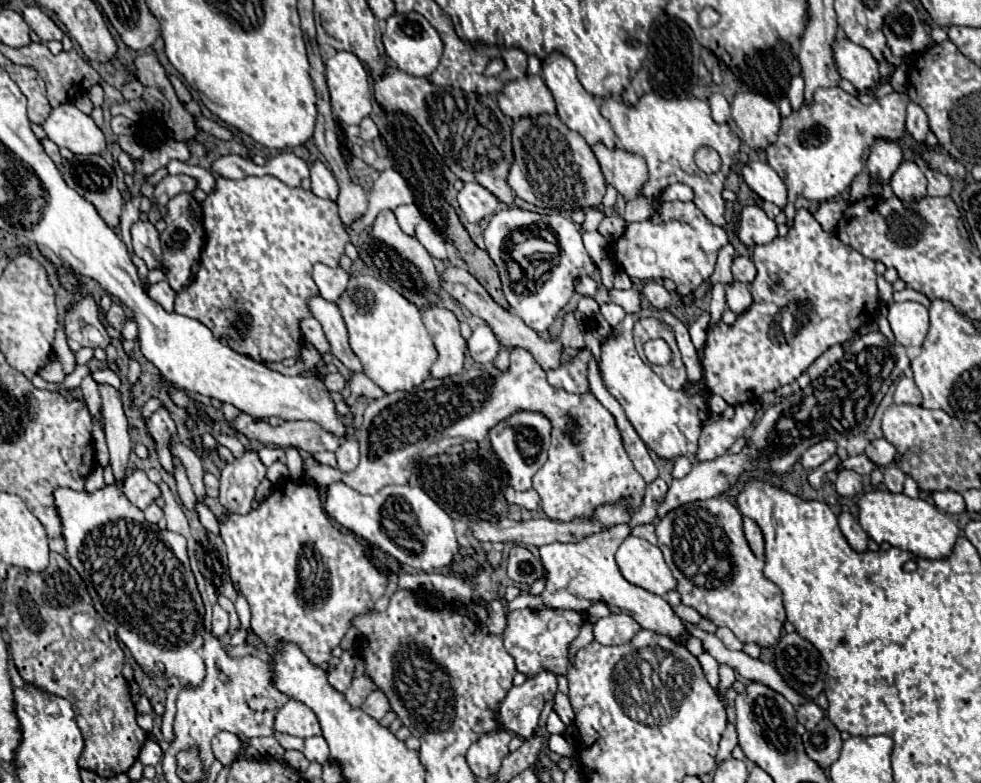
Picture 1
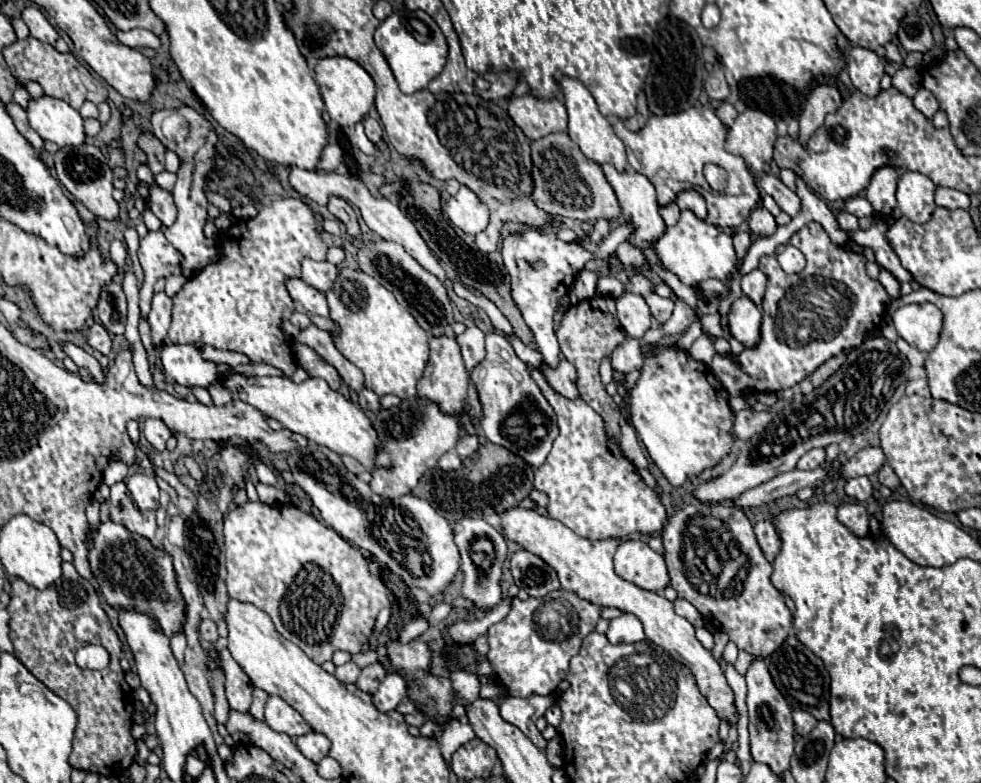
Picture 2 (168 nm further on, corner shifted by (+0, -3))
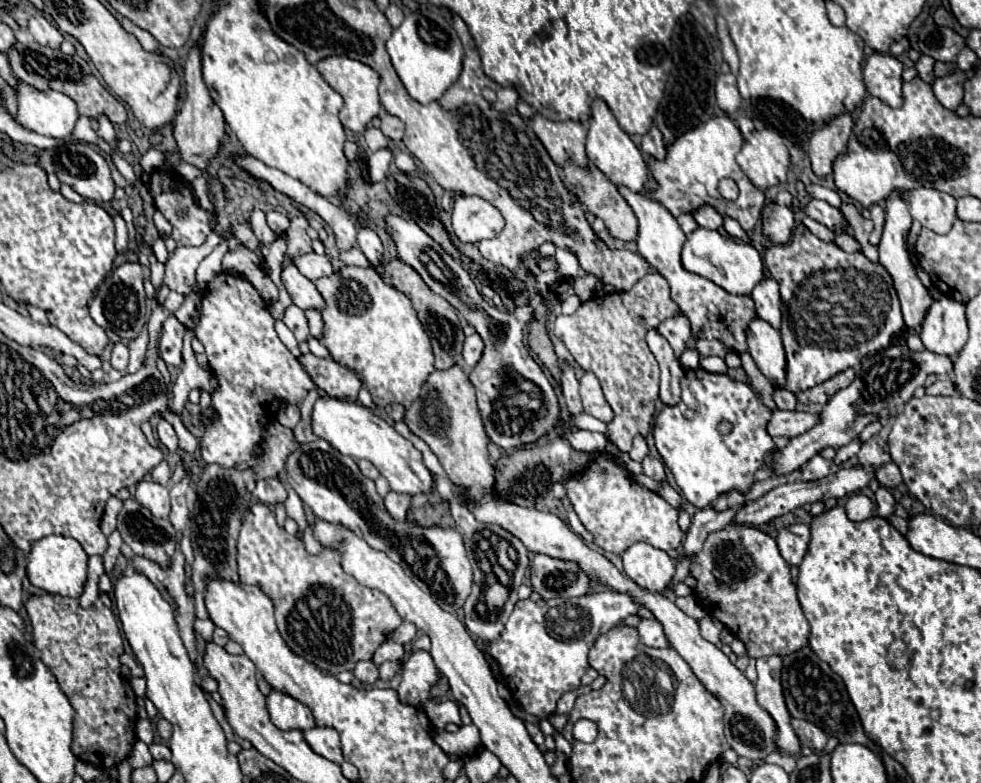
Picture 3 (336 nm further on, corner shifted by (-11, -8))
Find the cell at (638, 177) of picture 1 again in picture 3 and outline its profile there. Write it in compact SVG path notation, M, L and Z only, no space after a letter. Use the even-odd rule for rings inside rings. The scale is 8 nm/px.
M621 186L619 194L625 198L625 202L633 208L637 220L639 220L639 236L637 236L637 248L643 260L647 260L659 274L663 274L671 286L671 298L677 302L683 310L683 314L691 322L691 330L695 338L707 338L707 340L721 340L725 344L727 352L743 354L747 352L747 324L757 318L755 304L749 296L733 296L719 288L717 284L711 284L711 280L703 276L695 276L693 272L687 272L681 264L681 248L685 244L685 234L679 228L677 220L667 212L661 204L649 200L647 196L639 192L631 192L629 188Z

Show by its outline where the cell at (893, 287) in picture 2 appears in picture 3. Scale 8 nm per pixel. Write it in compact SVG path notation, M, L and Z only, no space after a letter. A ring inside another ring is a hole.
M891 196L885 202L885 212L887 212L887 222L885 222L881 242L879 242L879 262L887 268L887 272L893 278L893 286L895 286L895 290L899 294L899 300L901 300L901 310L903 310L905 324L911 330L919 332L919 324L923 324L923 316L927 314L927 308L933 304L933 298L931 298L929 290L917 278L915 266L911 264L911 258L909 258L909 246L907 246L907 232L911 228L909 206L907 206L903 196Z

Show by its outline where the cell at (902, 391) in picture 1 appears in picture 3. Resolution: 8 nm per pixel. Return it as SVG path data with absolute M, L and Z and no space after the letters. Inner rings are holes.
M937 380L937 382L935 382L933 386L929 386L925 392L927 392L927 394L941 394L941 396L955 396L955 394L959 394L953 380Z

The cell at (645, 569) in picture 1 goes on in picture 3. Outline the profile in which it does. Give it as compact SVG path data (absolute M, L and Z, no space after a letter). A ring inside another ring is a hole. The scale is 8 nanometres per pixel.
M635 542L621 558L625 574L649 592L661 592L675 574L675 560L647 542Z

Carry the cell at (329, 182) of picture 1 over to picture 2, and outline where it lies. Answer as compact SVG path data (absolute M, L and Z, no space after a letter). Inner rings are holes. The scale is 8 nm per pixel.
M330 195L326 207L328 207L328 211L330 211L334 217L338 217L338 219L348 227L348 231L350 231L356 239L360 239L360 227L358 227L358 223L356 223L356 215L354 215L352 207L350 207L344 199L340 199L340 197L336 197L336 195Z

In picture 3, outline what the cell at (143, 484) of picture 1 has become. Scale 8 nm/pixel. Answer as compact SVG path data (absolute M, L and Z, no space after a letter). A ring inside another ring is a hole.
M141 480L135 490L135 500L151 510L153 516L157 518L167 518L169 516L169 488L161 486L153 480Z

